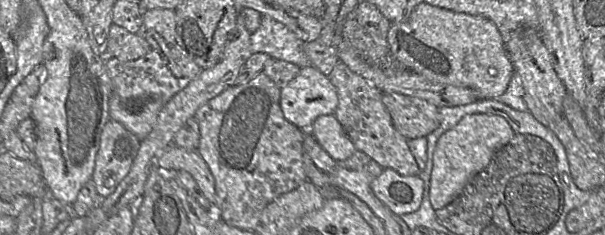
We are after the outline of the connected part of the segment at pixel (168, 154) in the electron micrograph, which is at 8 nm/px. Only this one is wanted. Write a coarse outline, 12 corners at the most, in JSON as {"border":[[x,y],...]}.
{"border":[[172,144],[156,164],[191,174],[215,211],[215,180],[197,150]]}

